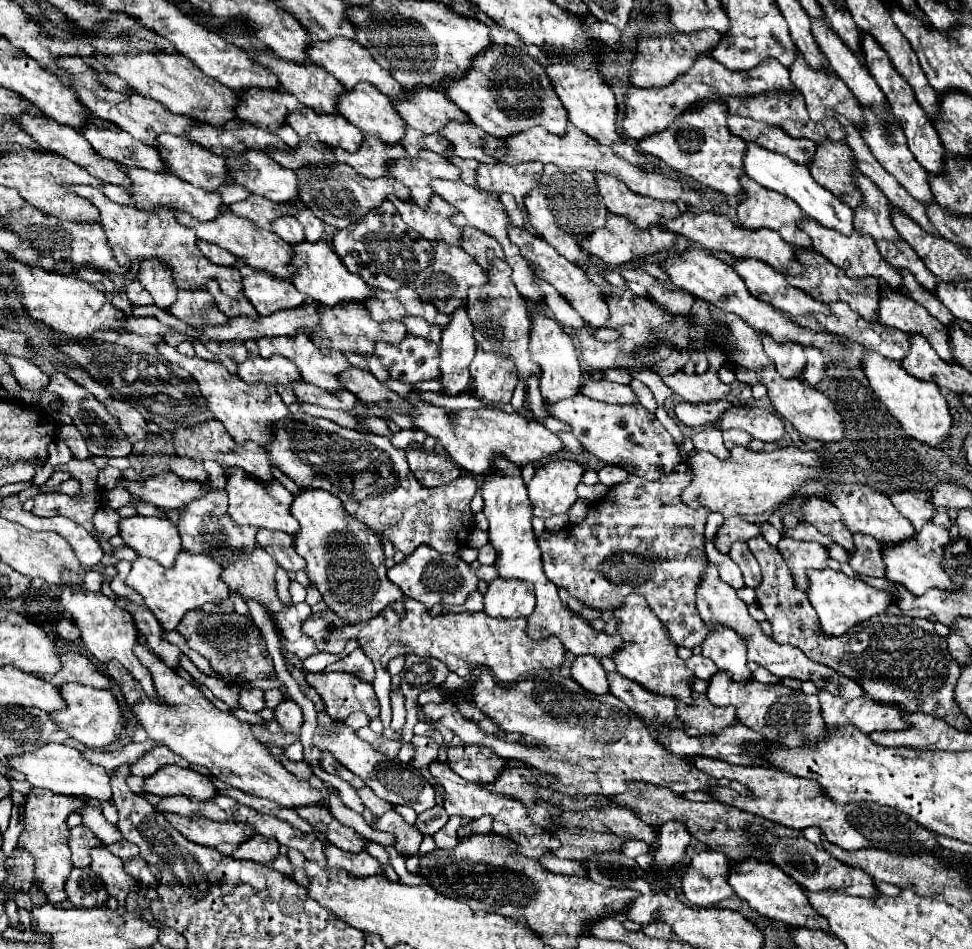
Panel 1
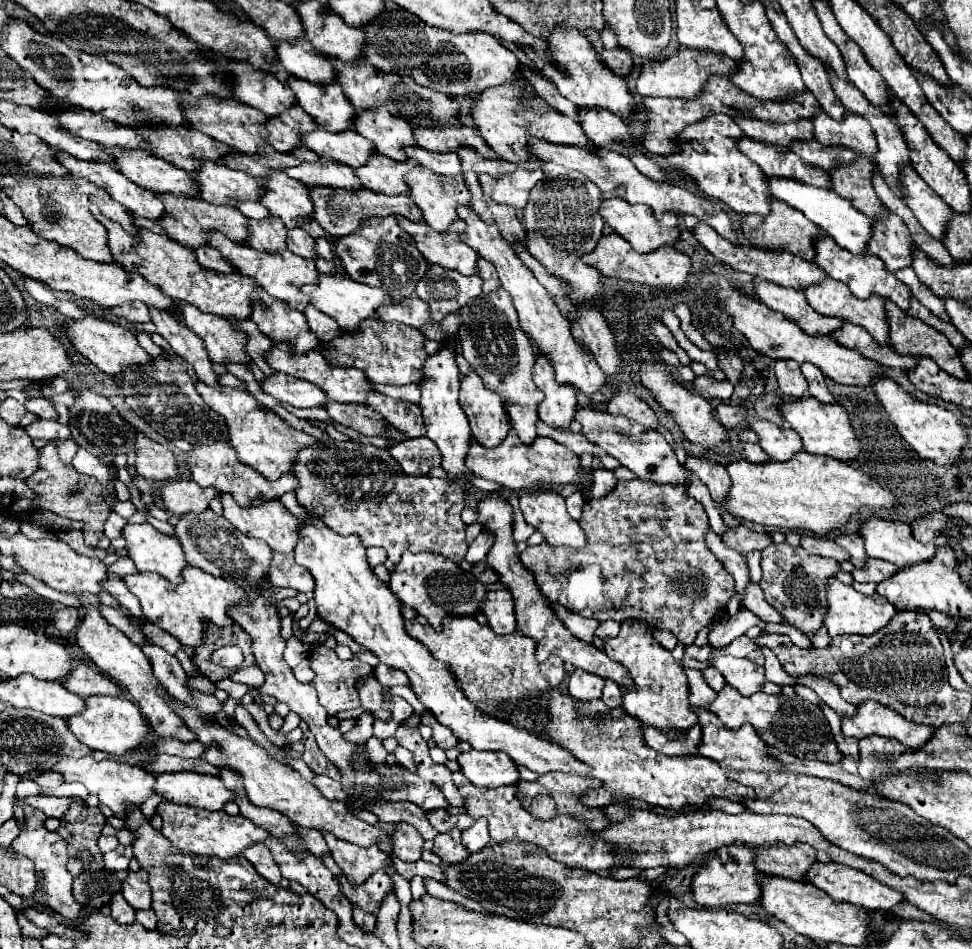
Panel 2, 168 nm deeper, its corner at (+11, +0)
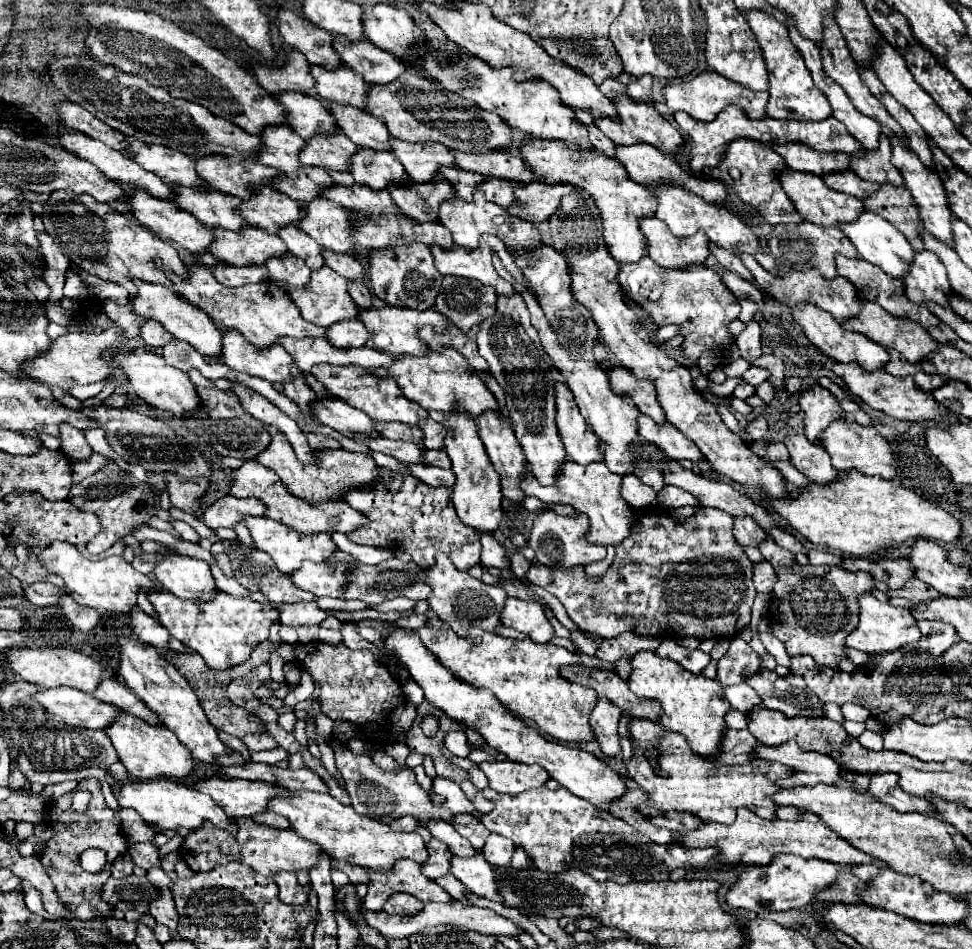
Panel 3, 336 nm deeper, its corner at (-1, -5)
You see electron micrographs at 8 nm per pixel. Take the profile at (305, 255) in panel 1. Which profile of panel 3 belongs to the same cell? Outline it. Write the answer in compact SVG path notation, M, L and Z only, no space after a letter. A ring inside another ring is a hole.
M382 305L382 307L370 307L370 309L358 309L358 319L364 323L366 331L370 333L370 339L366 345L378 351L386 351L390 355L424 355L428 351L426 343L418 339L418 327L422 325L432 325L436 331L444 331L446 327L446 317L438 315L436 309L426 309L426 311L416 311L410 307L392 307L392 305Z

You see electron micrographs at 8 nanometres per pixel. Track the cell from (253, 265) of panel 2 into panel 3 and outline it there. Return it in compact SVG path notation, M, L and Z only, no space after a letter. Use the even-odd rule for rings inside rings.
M320 267L320 269L316 269L316 271L312 271L312 275L310 275L310 281L308 281L308 285L306 287L288 287L286 289L286 293L290 295L290 299L298 305L298 309L300 309L300 315L306 319L306 321L310 321L310 323L314 323L314 325L318 325L318 327L328 327L328 325L332 325L332 323L336 323L336 321L344 321L344 319L354 319L356 315L358 315L358 307L356 307L356 303L352 301L352 297L348 295L348 291L346 291L346 279L344 277L340 277L338 273L334 273L330 267Z

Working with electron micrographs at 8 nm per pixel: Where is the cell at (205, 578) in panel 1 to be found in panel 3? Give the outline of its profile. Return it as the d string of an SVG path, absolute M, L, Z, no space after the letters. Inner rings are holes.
M164 589L148 593L156 619L192 651L200 653L210 669L228 669L244 663L252 649L268 639L270 625L278 619L278 609L270 603L258 603L250 597L234 597L218 591L212 601L184 601Z

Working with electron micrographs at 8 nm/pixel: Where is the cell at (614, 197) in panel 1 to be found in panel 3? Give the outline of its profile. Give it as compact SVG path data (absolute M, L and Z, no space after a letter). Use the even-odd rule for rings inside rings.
M656 217L640 219L640 231L648 241L648 257L660 267L686 267L700 265L710 255L706 233L680 239L670 235L666 223Z

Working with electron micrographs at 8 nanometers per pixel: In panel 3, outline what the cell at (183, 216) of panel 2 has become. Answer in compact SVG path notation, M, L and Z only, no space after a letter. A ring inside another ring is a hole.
M246 225L240 231L226 231L222 227L214 227L212 231L214 241L208 251L230 265L264 265L266 259L288 251L278 235L254 225Z

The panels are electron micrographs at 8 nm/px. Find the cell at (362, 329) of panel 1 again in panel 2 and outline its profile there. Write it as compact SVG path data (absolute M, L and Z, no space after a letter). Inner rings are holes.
M366 320L362 322L362 328L354 334L342 334L334 338L334 342L328 342L328 348L322 350L328 362L332 366L350 366L358 368L368 374L368 378L376 384L392 384L392 386L404 386L404 384L420 384L424 380L422 366L428 358L424 350L424 336L420 330L404 324L392 324L392 322L378 322L378 320Z

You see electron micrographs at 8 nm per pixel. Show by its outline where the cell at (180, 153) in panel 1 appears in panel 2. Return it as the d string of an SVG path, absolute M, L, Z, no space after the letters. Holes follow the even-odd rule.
M204 160L202 168L192 172L192 176L200 184L202 200L210 204L236 206L238 200L258 200L264 190L264 186L250 174L230 170L228 166L210 160Z

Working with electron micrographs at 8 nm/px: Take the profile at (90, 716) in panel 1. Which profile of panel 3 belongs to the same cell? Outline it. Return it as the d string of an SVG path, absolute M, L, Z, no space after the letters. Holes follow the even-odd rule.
M120 711L118 717L104 729L104 733L110 737L118 753L118 759L124 763L130 777L134 779L140 779L140 781L158 779L158 777L182 779L192 771L194 759L190 751L164 725L150 725L144 719L130 715L128 711Z

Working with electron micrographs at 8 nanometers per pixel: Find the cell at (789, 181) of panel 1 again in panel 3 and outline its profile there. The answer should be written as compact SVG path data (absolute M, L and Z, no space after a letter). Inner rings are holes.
M862 211L862 215L858 219L854 219L850 223L846 223L846 221L838 223L836 227L854 243L854 247L856 247L856 251L858 251L858 255L862 259L870 261L872 265L882 267L882 271L886 271L892 277L906 275L906 271L910 267L910 259L914 255L914 249L910 247L910 243L906 241L906 237L898 229L894 229L886 219L882 219L876 213Z

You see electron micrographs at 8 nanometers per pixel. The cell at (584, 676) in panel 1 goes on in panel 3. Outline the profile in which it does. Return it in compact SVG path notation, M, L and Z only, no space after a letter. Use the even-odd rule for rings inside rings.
M598 697L592 713L590 713L590 725L594 729L594 735L600 743L600 749L604 755L618 755L620 753L620 743L618 743L618 719L620 719L620 709L610 703L606 697Z

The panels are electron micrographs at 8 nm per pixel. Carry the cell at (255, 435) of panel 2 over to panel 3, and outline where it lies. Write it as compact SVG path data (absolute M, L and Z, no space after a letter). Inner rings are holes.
M266 425L266 431L270 433L272 439L270 439L270 445L256 457L256 461L260 465L272 469L282 479L286 489L296 497L302 497L310 503L322 501L322 499L334 499L344 489L374 485L374 481L378 479L376 463L366 453L350 453L346 449L316 449L314 455L318 457L318 463L306 465L296 457L294 449L290 447L290 443L288 443L286 435L282 435L282 431L278 431L276 427L270 427L270 425Z

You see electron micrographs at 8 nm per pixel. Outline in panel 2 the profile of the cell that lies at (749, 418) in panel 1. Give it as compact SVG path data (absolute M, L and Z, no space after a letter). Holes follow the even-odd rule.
M758 420L752 424L752 430L760 436L760 446L770 458L778 462L790 460L794 454L802 452L802 440L790 428L780 428L768 420Z

